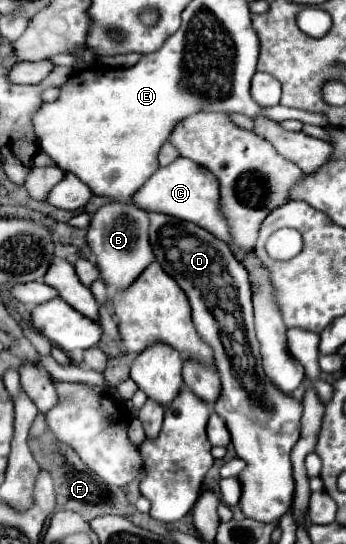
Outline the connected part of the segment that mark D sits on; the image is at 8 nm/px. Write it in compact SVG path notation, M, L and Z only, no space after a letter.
M150 212L150 244L164 272L172 272L172 278L186 292L194 326L214 350L222 378L222 394L214 410L226 420L236 454L246 460L246 468L238 476L242 482L240 508L246 518L278 524L290 512L294 498L290 452L300 436L302 402L278 392L262 372L248 272L234 260L226 242L174 216Z

